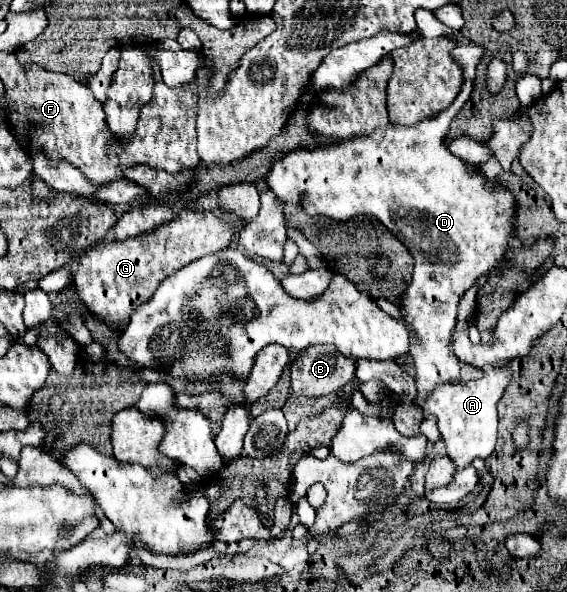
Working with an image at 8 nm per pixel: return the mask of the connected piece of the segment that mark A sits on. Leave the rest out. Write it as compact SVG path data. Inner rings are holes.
M486 369L484 377L474 381L458 381L450 385L442 385L442 389L434 389L434 395L428 397L426 405L422 405L424 413L432 413L438 419L440 435L446 443L448 457L452 459L456 469L466 469L474 459L490 457L496 445L496 403L502 397L506 385L510 381L508 369Z

